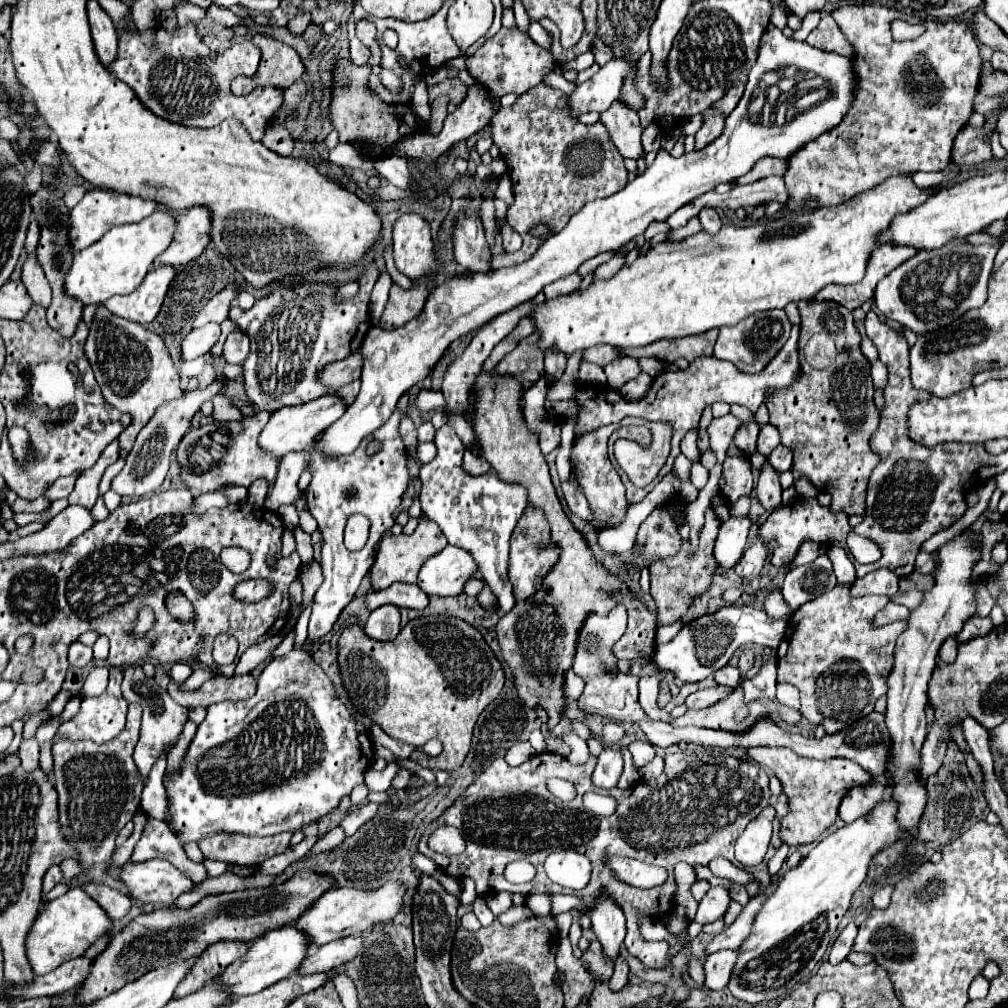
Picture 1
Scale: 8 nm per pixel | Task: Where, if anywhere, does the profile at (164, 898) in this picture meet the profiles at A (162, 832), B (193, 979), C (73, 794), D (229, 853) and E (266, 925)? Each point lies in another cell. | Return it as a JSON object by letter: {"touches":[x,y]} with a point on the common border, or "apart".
{"A":{"touches":[171,863]},"B":"apart","C":{"touches":[124,885]},"D":"apart","E":{"touches":[163,906]}}

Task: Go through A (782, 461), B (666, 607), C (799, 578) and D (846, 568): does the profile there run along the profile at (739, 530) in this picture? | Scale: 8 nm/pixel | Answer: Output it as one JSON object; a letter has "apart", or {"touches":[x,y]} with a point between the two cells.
{"A":"apart","B":{"touches":[714,545]},"C":"apart","D":"apart"}

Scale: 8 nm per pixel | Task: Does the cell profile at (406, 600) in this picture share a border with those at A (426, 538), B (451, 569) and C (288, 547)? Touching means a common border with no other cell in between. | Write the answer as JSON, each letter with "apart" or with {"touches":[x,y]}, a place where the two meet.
{"A":{"touches":[392,585]},"B":{"touches":[421,589]},"C":"apart"}

